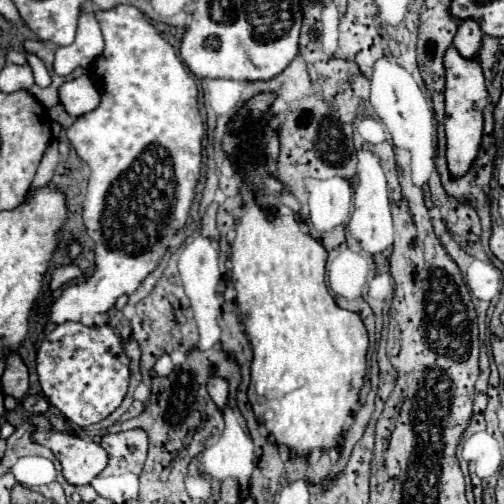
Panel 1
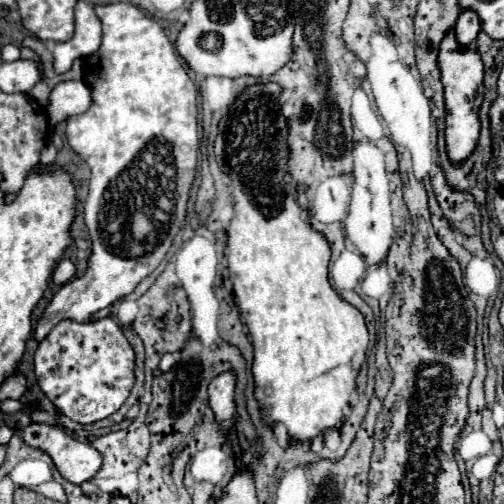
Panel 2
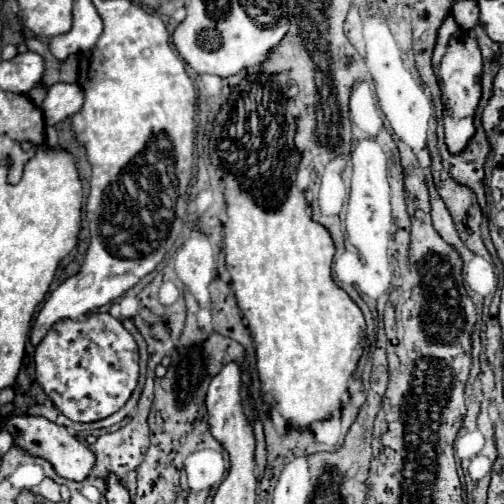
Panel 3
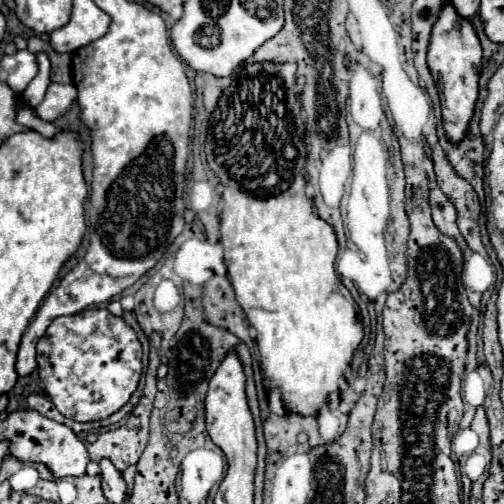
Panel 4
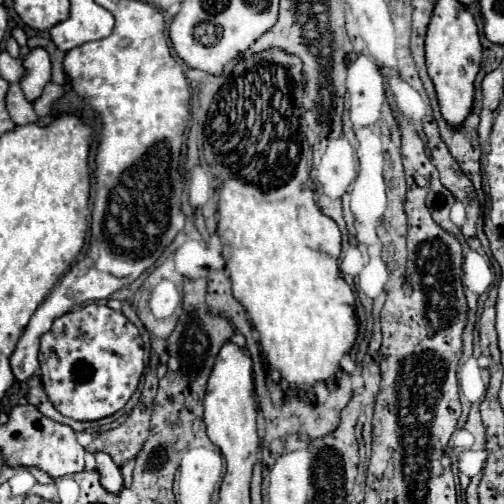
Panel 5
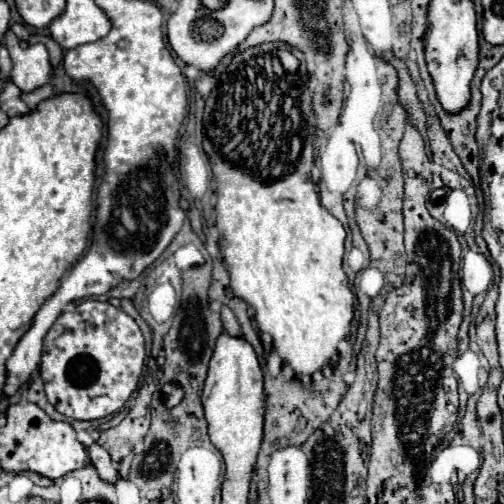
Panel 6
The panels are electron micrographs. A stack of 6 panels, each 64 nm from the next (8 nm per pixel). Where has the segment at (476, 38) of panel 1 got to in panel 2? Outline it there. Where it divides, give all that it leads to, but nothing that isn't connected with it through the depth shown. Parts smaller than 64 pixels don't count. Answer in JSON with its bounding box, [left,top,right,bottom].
[456,10,480,48]

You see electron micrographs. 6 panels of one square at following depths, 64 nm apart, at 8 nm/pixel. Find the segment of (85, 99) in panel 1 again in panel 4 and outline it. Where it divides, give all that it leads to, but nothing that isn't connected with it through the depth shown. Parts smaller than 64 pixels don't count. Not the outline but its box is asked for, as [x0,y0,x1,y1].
[36,84,76,122]

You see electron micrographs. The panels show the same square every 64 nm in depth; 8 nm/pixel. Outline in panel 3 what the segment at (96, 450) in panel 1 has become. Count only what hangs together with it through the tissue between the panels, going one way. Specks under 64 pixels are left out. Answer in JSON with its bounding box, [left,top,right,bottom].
[4,416,96,482]

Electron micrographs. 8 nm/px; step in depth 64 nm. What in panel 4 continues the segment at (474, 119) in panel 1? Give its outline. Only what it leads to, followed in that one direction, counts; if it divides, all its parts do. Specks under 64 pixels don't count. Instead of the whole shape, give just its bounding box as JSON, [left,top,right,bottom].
[428,2,482,144]

